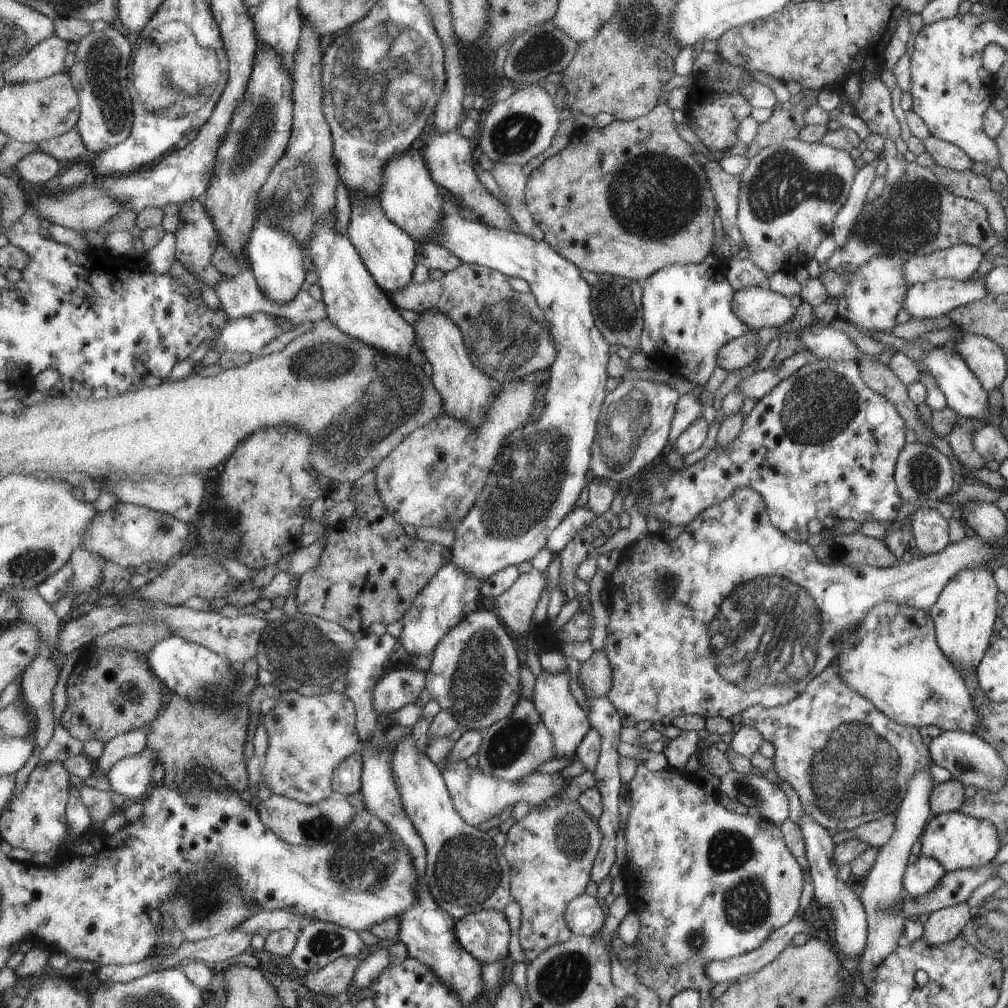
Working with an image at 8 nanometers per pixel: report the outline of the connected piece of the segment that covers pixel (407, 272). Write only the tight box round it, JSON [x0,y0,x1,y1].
[348,198,414,294]

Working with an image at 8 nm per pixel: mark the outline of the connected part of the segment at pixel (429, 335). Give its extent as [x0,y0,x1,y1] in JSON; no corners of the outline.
[411,307,502,428]

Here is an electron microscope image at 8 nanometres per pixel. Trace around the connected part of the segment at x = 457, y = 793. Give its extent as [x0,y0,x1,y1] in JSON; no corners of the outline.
[426,738,568,827]

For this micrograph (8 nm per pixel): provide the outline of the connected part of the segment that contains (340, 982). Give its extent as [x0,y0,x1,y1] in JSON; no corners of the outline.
[304,956,361,995]

